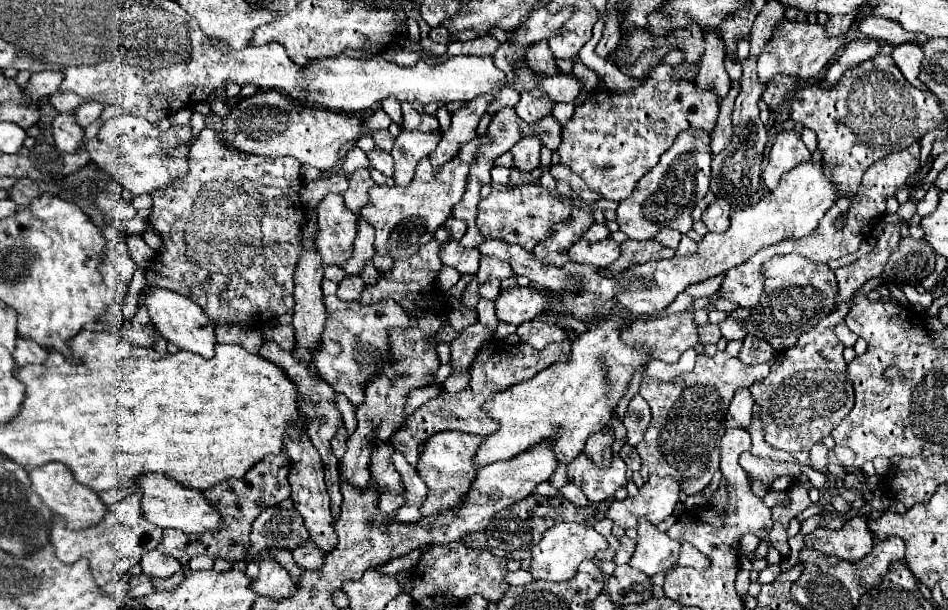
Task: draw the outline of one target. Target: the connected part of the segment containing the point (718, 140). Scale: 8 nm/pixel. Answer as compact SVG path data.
M732 81L732 87L724 99L720 99L720 115L718 115L718 125L712 135L712 153L718 155L732 139L732 109L734 109L734 99L740 93L740 83Z

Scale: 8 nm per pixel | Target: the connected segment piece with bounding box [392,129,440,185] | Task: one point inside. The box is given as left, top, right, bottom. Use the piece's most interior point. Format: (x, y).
(410, 146)

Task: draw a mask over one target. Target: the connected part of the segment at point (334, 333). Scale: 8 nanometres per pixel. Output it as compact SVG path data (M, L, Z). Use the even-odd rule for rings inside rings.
M324 295L324 305L327 312L326 331L320 341L320 349L312 355L312 363L318 375L336 391L344 393L352 405L362 405L366 383L372 381L390 359L388 331L392 327L416 327L418 323L398 301L390 297L380 299L374 305L362 305L358 301L340 301L336 295Z

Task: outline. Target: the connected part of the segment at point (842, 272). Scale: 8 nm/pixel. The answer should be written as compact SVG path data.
M896 223L896 225L886 225L884 233L880 235L876 247L862 259L858 259L852 265L834 269L836 281L838 281L838 295L836 295L836 305L842 305L854 297L854 293L870 279L878 277L882 273L882 267L886 265L890 253L894 247L900 243L900 227L908 223Z

